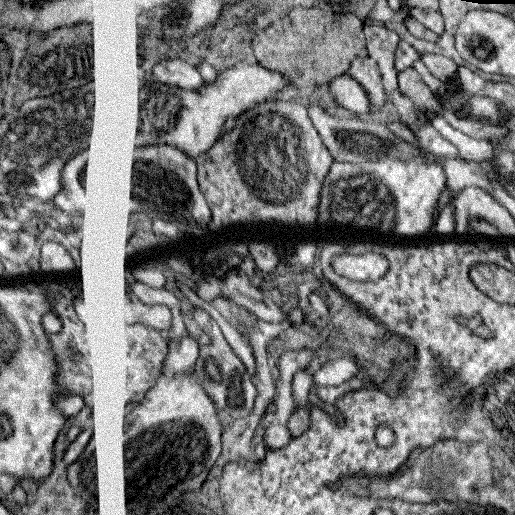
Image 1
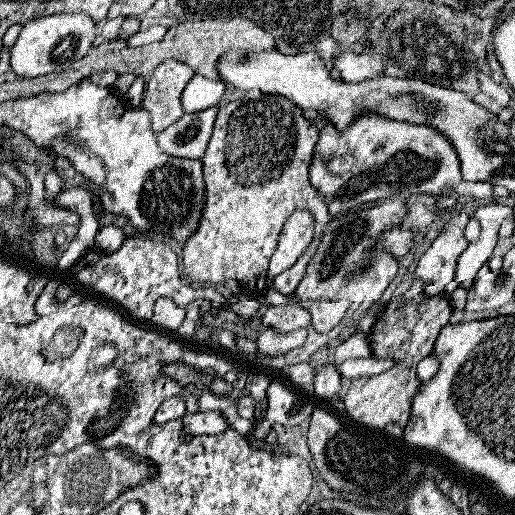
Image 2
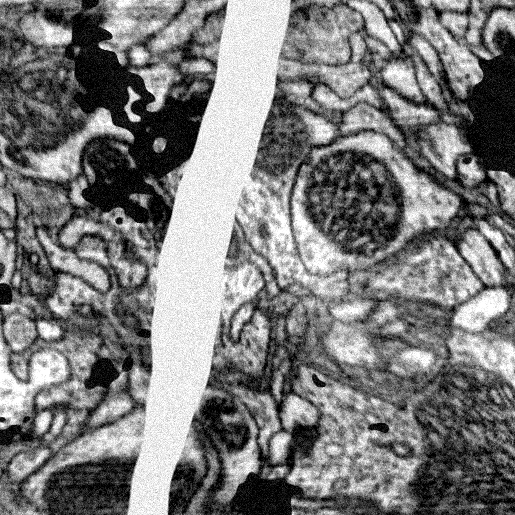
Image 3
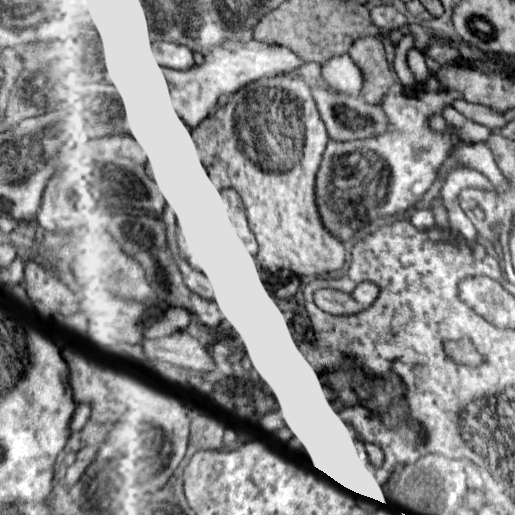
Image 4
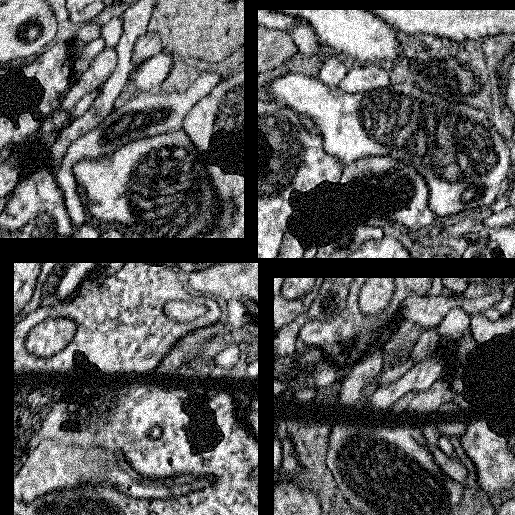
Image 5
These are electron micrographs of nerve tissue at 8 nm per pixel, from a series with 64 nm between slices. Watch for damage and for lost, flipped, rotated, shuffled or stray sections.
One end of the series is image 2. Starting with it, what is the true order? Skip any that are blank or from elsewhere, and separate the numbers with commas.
2, 4, 1, 5, 3

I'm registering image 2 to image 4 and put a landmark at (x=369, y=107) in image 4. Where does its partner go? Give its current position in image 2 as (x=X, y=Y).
(x=166, y=122)

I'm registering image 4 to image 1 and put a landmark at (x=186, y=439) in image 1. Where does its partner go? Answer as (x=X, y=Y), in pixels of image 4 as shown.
(x=147, y=442)

